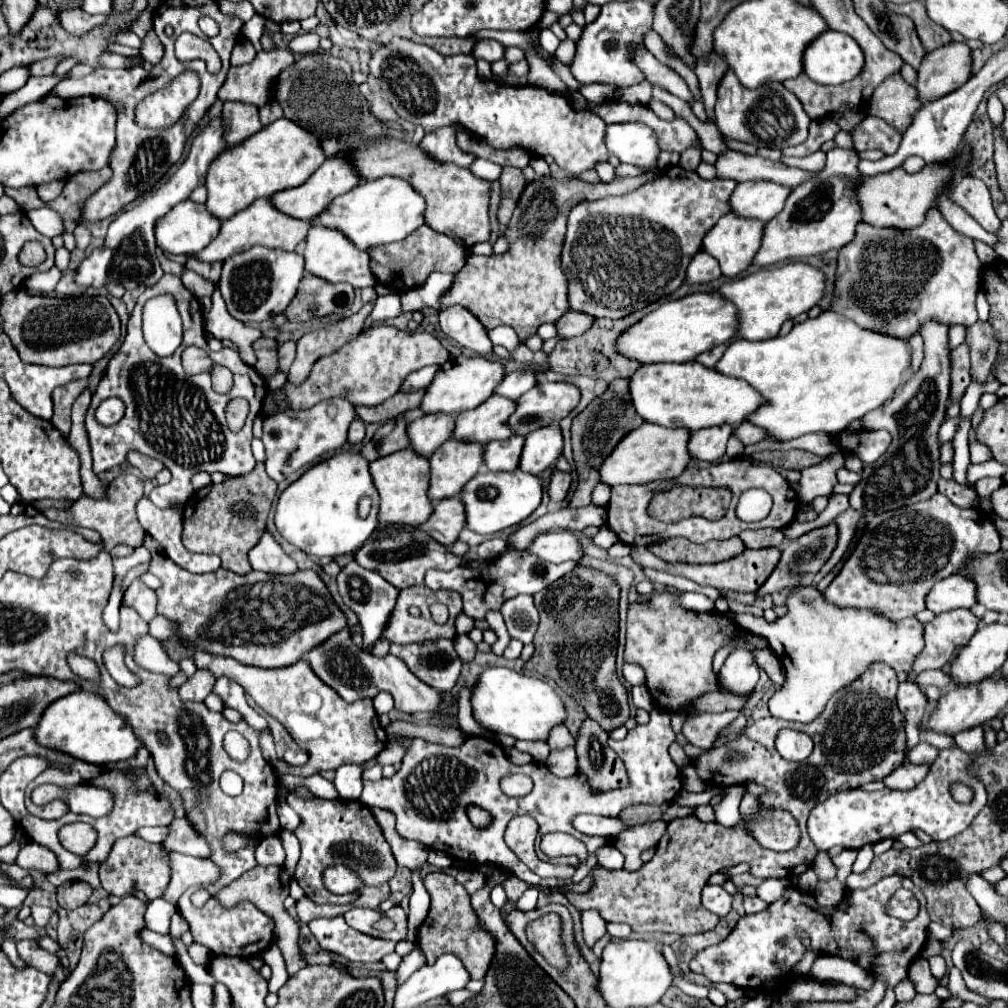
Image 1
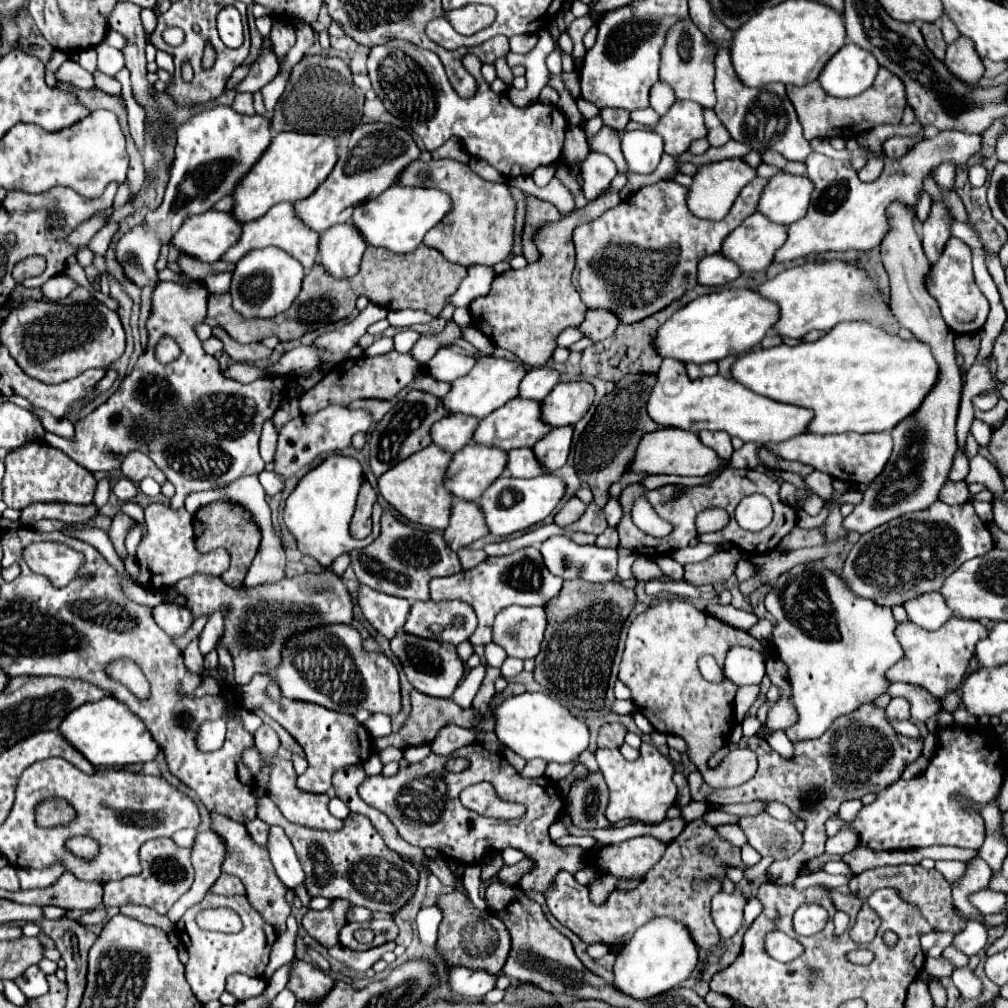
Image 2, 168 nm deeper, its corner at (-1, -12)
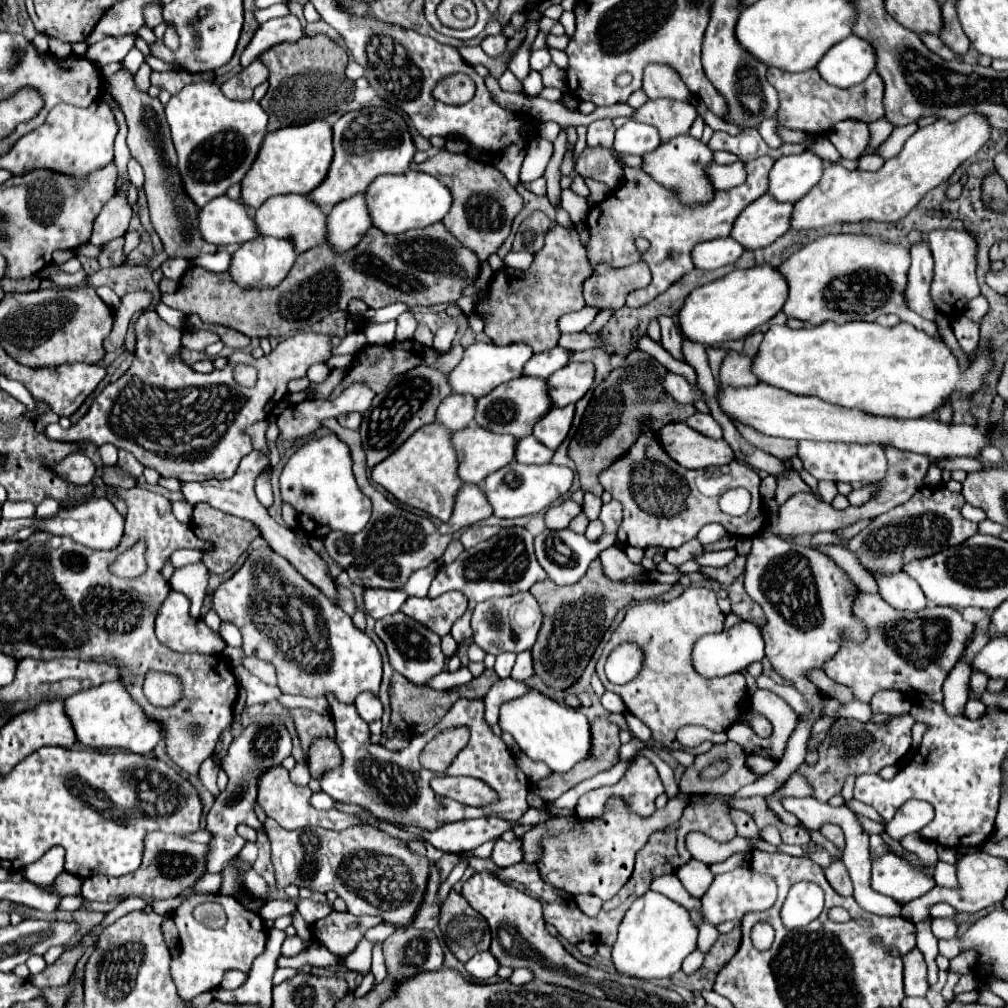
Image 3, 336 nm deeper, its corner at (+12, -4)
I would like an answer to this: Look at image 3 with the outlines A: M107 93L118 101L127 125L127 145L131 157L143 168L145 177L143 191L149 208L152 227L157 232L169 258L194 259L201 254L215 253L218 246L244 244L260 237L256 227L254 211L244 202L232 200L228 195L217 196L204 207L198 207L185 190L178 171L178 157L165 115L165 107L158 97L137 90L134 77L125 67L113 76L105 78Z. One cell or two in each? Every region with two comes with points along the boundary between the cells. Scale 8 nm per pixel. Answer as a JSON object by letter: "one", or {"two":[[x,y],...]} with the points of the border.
{"A":{"two":[[201,207],[198,213],[199,232],[216,247]]}}

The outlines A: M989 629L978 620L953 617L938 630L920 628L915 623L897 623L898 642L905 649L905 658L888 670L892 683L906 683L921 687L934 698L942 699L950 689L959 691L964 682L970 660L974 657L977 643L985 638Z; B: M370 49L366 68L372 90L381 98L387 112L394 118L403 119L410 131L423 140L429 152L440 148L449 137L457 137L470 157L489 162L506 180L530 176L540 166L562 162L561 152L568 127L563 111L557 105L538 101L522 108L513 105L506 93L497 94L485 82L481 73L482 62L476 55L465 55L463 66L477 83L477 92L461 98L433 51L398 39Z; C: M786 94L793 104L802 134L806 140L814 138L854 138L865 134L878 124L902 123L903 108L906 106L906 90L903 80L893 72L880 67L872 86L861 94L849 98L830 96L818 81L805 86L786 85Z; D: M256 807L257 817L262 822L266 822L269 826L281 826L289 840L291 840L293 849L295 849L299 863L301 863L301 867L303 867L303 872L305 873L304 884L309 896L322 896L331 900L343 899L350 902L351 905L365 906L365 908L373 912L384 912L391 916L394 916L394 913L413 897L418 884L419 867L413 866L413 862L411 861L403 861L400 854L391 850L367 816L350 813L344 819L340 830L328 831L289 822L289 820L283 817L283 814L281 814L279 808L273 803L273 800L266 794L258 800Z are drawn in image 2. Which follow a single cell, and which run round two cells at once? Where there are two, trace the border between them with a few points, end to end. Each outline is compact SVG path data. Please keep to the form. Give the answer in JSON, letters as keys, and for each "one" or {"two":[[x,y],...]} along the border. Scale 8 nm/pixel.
{"A":"one","B":"one","C":"one","D":"one"}

